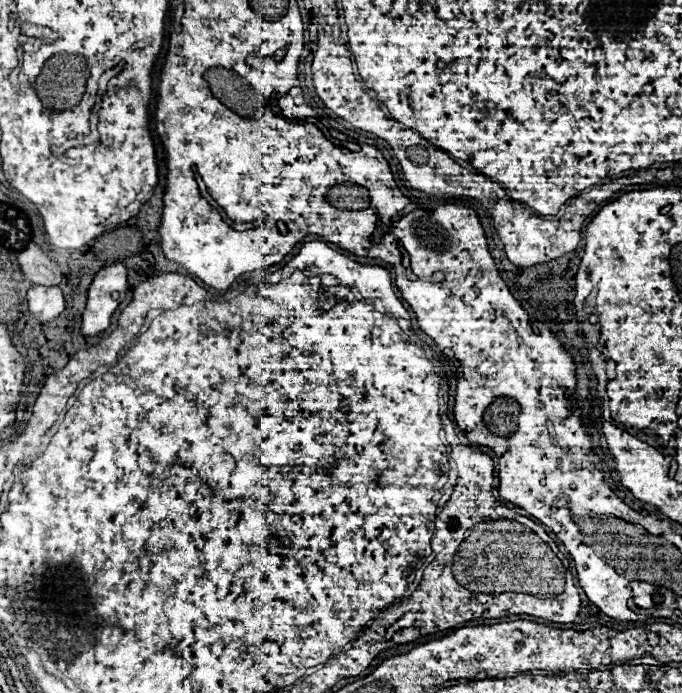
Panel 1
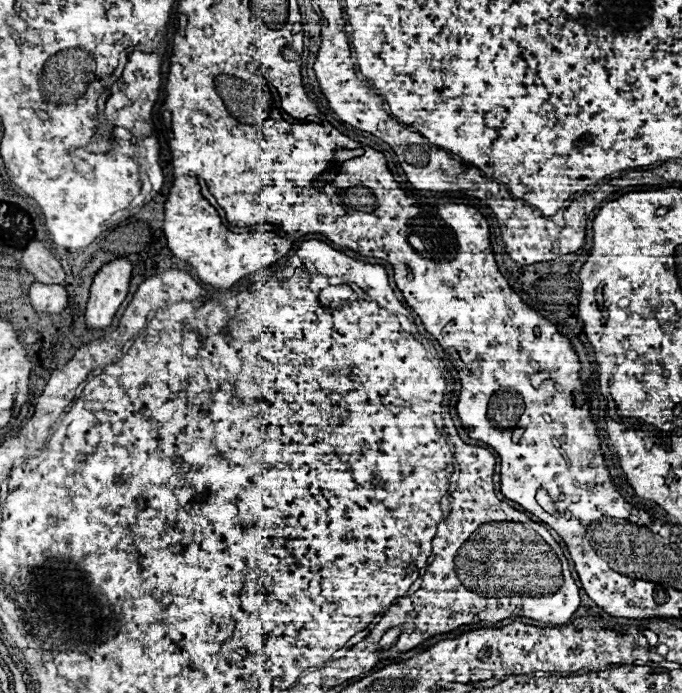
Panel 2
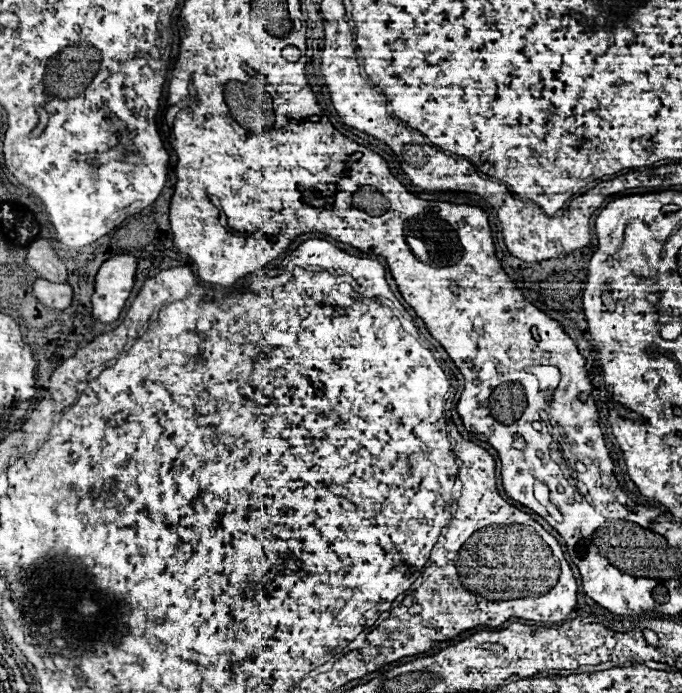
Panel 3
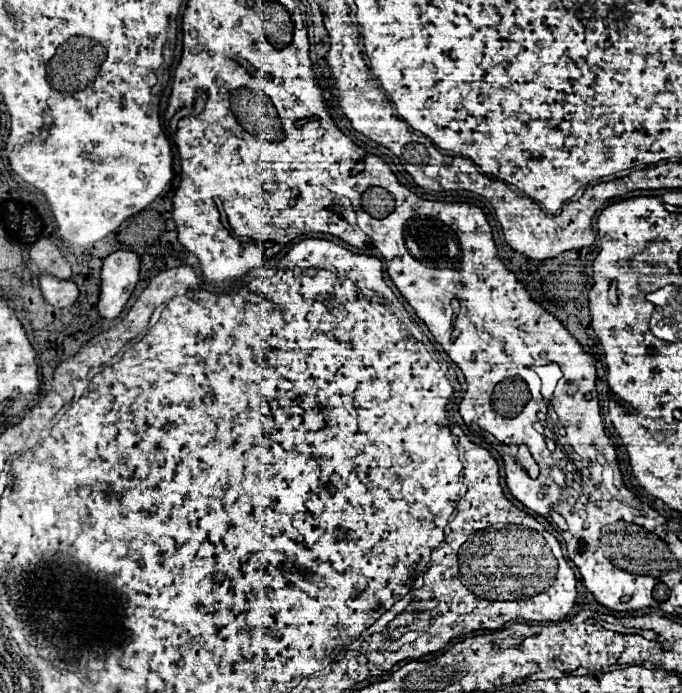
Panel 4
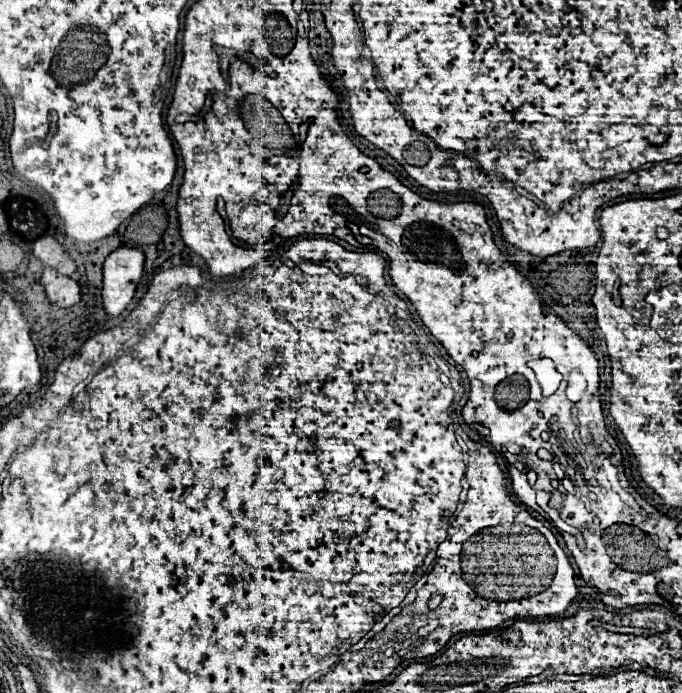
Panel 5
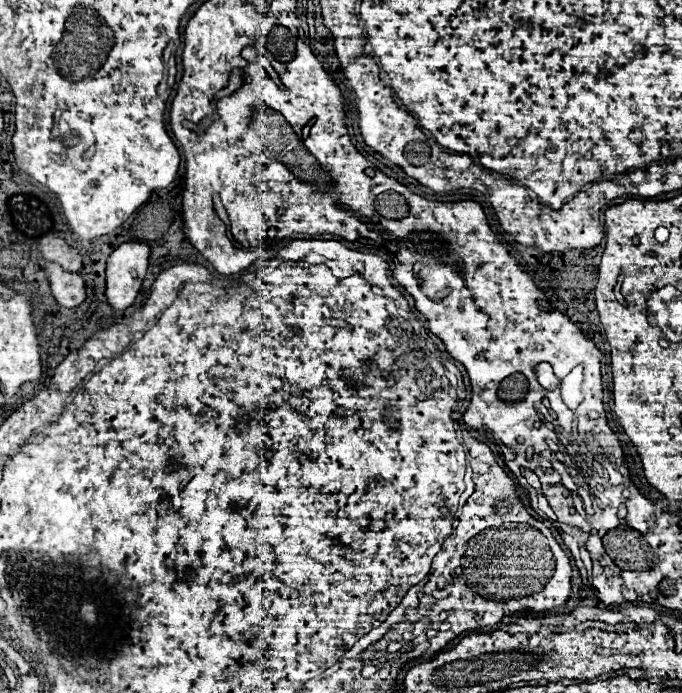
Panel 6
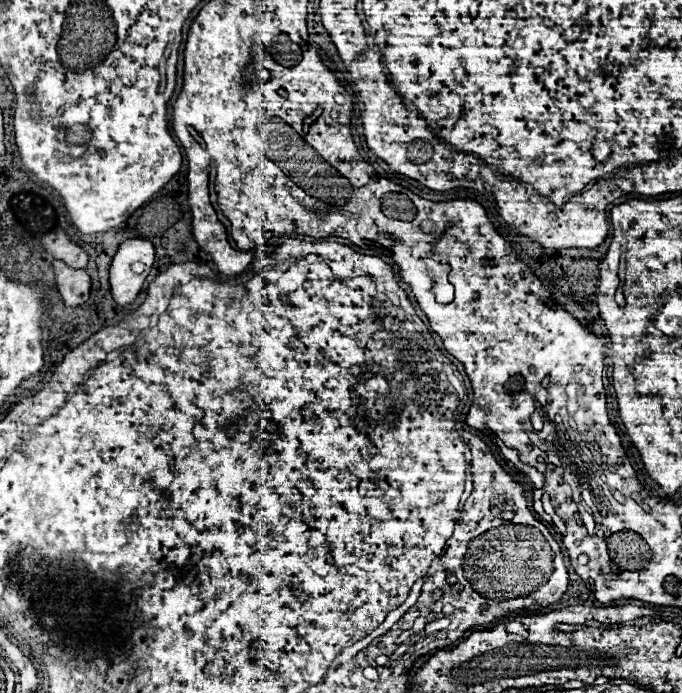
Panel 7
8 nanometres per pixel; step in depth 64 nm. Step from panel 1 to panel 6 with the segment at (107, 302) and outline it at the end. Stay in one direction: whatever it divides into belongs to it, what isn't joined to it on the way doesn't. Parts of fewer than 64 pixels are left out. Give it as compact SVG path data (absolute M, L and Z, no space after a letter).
M140 242L120 244L106 264L106 298L112 310L128 308L146 276L150 250Z

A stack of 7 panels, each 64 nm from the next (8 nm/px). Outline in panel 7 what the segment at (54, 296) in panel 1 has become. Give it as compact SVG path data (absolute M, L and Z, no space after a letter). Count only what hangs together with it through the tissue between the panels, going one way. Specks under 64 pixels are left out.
M58 260L52 262L52 270L56 276L56 288L66 306L78 306L88 300L90 276L84 270L72 270Z

